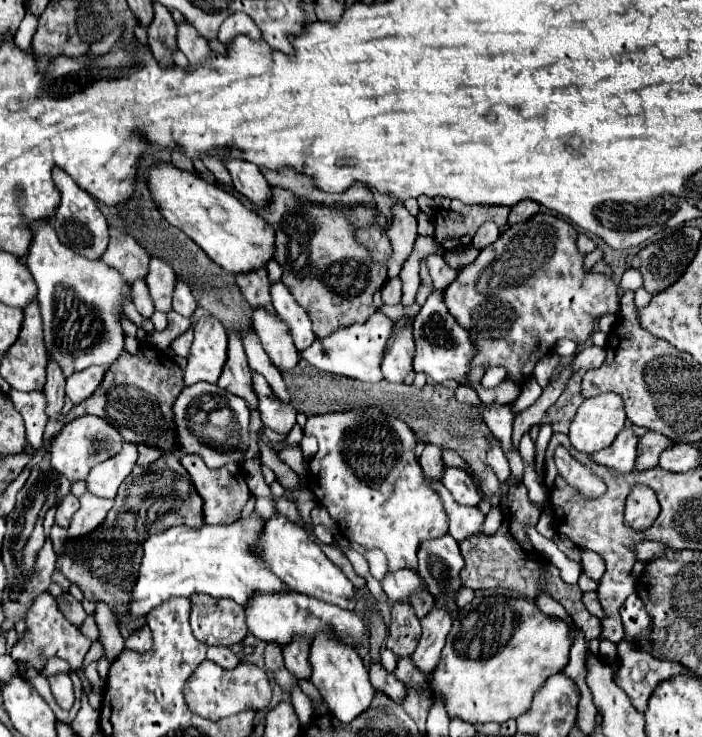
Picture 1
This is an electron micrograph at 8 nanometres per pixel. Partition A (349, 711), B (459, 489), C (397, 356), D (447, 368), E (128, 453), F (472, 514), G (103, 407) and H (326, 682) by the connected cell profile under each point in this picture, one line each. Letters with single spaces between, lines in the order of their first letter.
A H
B
C
D
E
F
G

